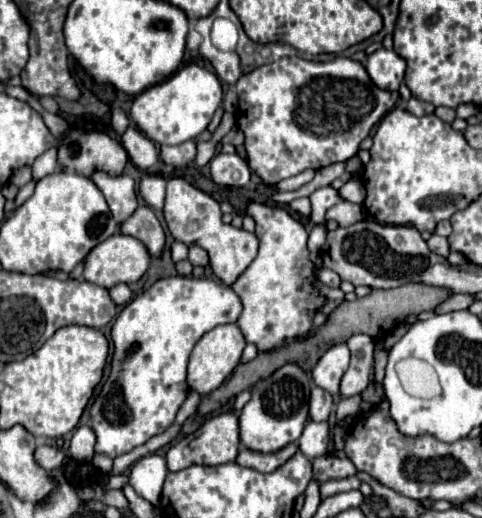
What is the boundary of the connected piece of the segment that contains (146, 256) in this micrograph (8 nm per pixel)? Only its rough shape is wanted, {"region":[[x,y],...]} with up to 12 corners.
{"region":[[114,234],[84,260],[84,278],[102,288],[138,282],[150,252]]}

